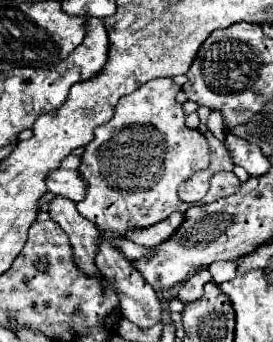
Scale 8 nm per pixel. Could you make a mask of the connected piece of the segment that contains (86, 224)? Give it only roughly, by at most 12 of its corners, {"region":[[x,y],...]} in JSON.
{"region":[[52,200],[50,216],[68,234],[82,274],[94,264],[98,228],[78,214],[76,202]]}

